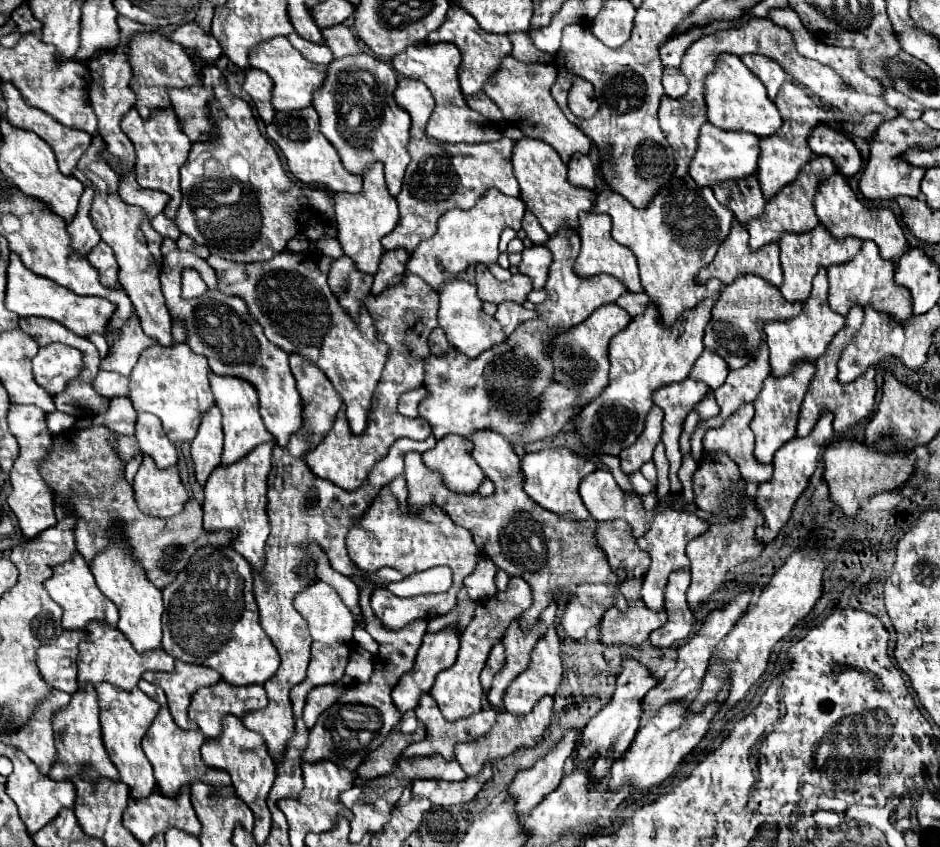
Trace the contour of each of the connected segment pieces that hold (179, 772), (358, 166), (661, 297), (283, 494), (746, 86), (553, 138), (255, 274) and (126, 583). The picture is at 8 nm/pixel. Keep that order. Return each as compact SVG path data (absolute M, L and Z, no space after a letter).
M139 680L137 684L149 698L153 698L155 702L161 704L161 710L157 714L157 718L153 720L151 728L147 730L145 738L143 738L143 752L147 756L147 760L151 762L153 766L153 772L155 772L155 782L157 786L161 788L161 792L169 798L175 798L179 794L179 788L185 786L185 784L191 784L193 780L199 780L203 784L209 784L209 786L231 786L231 778L227 776L227 772L223 770L215 770L215 768L209 768L203 764L201 760L201 746L205 742L205 736L199 732L199 730L191 730L191 732L183 732L171 718L169 714L169 708L167 708L167 700L165 700L165 692L155 686L155 684L149 684L145 680Z
M359 54L333 60L327 68L325 84L315 92L313 108L321 118L321 132L339 152L339 158L347 172L363 176L373 162L383 162L387 190L397 196L405 168L411 160L407 152L409 144L409 114L401 110L393 100L397 86L397 72L379 58Z
M685 176L683 180L673 178L671 188L663 188L645 210L637 210L627 200L609 188L603 188L595 200L593 210L599 214L609 214L613 220L613 238L615 242L627 246L637 262L641 272L641 284L659 310L661 322L665 326L675 324L685 312L695 308L695 276L701 268L709 266L715 258L719 244L727 238L733 212L721 206L709 188L699 188Z
M301 428L299 432L295 432L291 436L287 448L279 448L279 446L273 448L273 470L269 474L269 492L267 492L267 498L269 498L267 514L269 514L269 524L271 524L271 536L267 538L265 572L261 576L253 574L255 598L257 598L257 606L261 612L261 628L271 638L273 646L277 648L277 652L281 656L281 666L275 672L275 676L271 680L267 680L267 684L263 684L267 698L269 698L269 706L263 710L247 712L241 720L243 720L243 724L247 724L249 730L263 736L263 740L269 748L269 754L273 756L273 760L277 764L283 760L285 746L291 740L291 736L295 734L295 718L293 718L293 710L291 710L289 690L305 680L305 672L307 672L307 664L309 664L309 648L311 648L309 628L307 628L307 622L303 620L303 616L293 606L295 596L299 592L303 592L307 586L315 584L315 580L317 580L317 572L315 572L317 564L315 564L315 558L309 556L309 544L317 542L323 548L323 552L327 554L331 568L343 570L343 576L349 576L349 578L361 576L363 580L371 582L375 588L387 588L387 584L403 580L403 574L399 570L391 570L391 568L381 568L373 574L359 570L351 562L351 558L345 550L345 536L353 526L359 524L361 516L371 506L371 502L379 494L379 490L385 484L389 484L393 478L403 476L405 454L413 452L413 450L425 452L437 444L435 436L429 436L423 442L417 442L411 438L399 438L391 446L389 454L379 464L375 464L367 482L363 482L363 486L359 490L347 492L327 480L315 478L313 472L307 468L303 456L311 448L311 438L313 438L313 434L307 428Z
M723 54L715 66L715 70L705 78L705 102L707 102L707 116L709 122L717 128L723 130L743 130L743 132L753 132L757 138L767 138L779 132L783 120L779 116L777 106L767 98L767 90L761 84L757 76L751 76L751 70L741 62L739 56L733 54Z
M507 56L507 60L503 60L503 64L501 64L499 74L495 74L487 82L485 94L501 108L501 112L509 124L523 130L525 136L551 144L555 148L555 152L561 156L561 160L567 164L573 152L589 154L591 142L575 124L567 122L567 118L561 114L555 100L551 98L551 86L555 84L557 74L559 72L553 64L539 64L539 62L527 64L527 62L519 62L511 56Z
M283 250L267 262L251 262L245 266L219 256L209 256L207 262L219 276L221 292L241 296L247 302L251 316L257 318L265 336L273 344L289 354L297 352L309 358L327 374L347 408L351 432L365 432L371 398L389 352L387 344L377 340L375 324L369 312L363 308L359 322L353 322L329 290L327 272L331 258L321 256L315 250L299 254Z
M117 542L113 548L107 548L105 552L101 552L89 566L99 590L109 600L113 600L115 606L119 608L117 628L125 634L125 638L133 644L133 648L139 654L145 654L149 650L159 650L161 648L161 614L163 614L161 590L157 590L147 580L145 570L139 568L139 562L133 560L131 552L127 552L127 548Z

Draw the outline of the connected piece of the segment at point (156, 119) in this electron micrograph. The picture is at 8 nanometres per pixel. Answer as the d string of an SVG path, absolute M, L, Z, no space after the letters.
M133 108L121 122L123 132L129 136L129 140L135 146L135 174L137 174L137 184L141 188L153 188L159 192L169 194L169 204L165 208L167 218L175 218L175 212L181 204L181 188L179 188L179 168L185 164L191 140L183 134L179 128L179 120L173 110L157 110L151 114L149 120L143 120L139 112Z

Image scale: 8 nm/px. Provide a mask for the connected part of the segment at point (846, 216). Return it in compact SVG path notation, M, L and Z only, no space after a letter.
M835 174L829 180L821 182L817 196L815 196L815 212L817 212L819 222L827 228L827 232L835 240L843 240L843 238L849 238L849 236L859 238L859 240L873 240L877 244L883 260L897 262L907 248L903 228L899 226L895 214L889 208L869 208L869 206L865 206L861 200L857 200L857 196L853 194L853 190L849 188L847 180L841 174Z

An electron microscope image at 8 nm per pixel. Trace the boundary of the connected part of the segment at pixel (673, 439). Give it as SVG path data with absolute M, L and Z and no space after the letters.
M687 378L677 384L669 384L667 388L659 388L653 394L653 402L663 410L663 444L667 448L669 458L670 491L679 492L682 484L678 478L679 466L681 466L681 452L679 452L679 436L683 430L685 416L695 408L695 404L705 398L709 392L707 384L701 384L701 380Z

